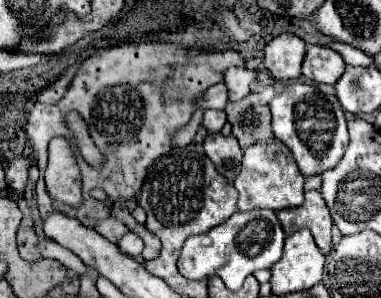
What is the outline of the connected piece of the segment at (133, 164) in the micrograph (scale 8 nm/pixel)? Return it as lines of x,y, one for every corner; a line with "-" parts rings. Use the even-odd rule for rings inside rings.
121,43
117,47
99,49
95,55
85,59
81,71
73,79
73,85
67,89
63,99
57,105
35,103
27,119
27,133
35,147
39,161
39,171
47,167
47,145
53,137
63,135
71,137
73,133
67,127
67,113
77,111
87,123
89,135
107,157
107,163
101,171
89,167
81,153
75,153
77,163
83,173
83,205
79,209
71,207
51,207
49,195
43,185
43,177
37,181
37,207
41,219
49,213
63,213
75,217
85,227
95,227
99,219
111,215
111,207
119,201
133,199
143,185
147,167
171,151
173,133
187,125
195,111
195,97
201,95
211,85
223,79
223,71
231,65
243,65
245,61
237,51
213,51
203,53
197,49
185,49
173,43
-
101,187
107,193
107,201
97,201
89,195
91,189

